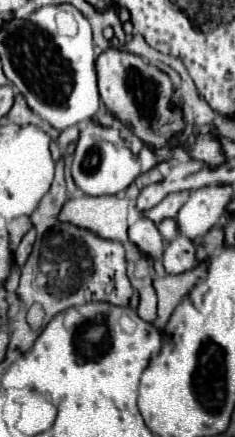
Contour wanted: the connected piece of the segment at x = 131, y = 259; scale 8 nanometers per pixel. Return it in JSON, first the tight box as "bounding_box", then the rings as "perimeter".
{"bounding_box":[59,196,141,268],"perimeter":[[[81,196],[81,198],[73,198],[73,200],[67,200],[61,208],[61,216],[59,220],[61,222],[69,222],[77,228],[85,228],[101,238],[107,238],[107,240],[117,240],[125,246],[125,256],[127,256],[127,264],[129,268],[137,264],[137,260],[141,258],[141,252],[129,242],[127,238],[127,210],[129,210],[129,198],[127,196],[99,196],[99,198],[93,198],[93,196]]]}

